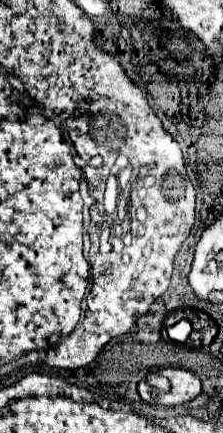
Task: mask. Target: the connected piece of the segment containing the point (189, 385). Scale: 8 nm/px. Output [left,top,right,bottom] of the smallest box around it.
[138,368,202,406]

